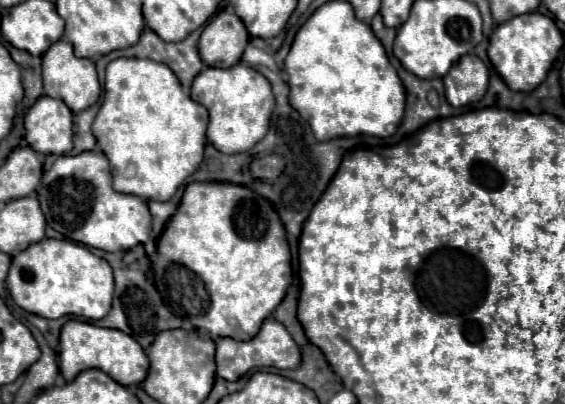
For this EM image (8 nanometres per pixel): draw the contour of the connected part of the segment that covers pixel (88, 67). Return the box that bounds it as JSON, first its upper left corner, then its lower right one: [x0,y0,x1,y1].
[42,40,100,112]

